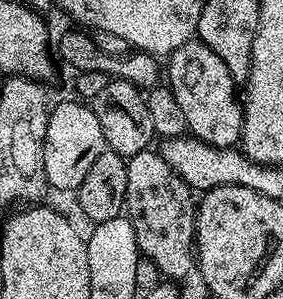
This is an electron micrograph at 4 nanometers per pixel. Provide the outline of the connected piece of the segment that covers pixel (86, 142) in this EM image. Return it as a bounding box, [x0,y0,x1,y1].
[44,101,106,192]

